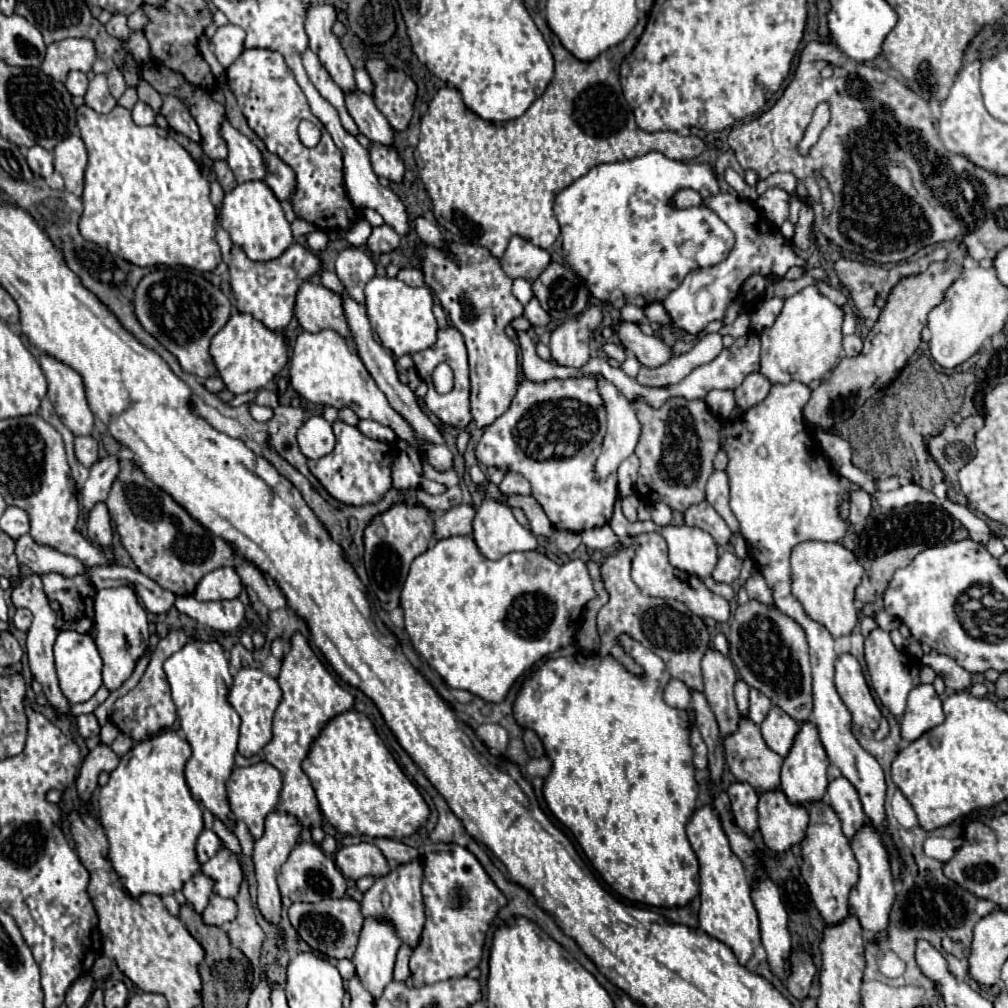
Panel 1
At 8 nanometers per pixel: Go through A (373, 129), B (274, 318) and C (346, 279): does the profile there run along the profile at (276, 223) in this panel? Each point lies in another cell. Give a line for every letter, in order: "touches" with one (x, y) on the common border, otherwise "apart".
A: apart
B: touches (262, 261)
C: apart

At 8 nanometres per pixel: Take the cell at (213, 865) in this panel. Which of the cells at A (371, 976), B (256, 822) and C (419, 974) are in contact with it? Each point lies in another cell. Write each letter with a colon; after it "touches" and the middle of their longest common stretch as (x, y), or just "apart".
A: apart
B: apart
C: apart

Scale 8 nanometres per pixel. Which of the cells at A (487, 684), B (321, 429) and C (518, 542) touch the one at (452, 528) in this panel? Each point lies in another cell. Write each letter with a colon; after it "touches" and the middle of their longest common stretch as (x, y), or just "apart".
A: touches (453, 535)
B: apart
C: touches (473, 519)

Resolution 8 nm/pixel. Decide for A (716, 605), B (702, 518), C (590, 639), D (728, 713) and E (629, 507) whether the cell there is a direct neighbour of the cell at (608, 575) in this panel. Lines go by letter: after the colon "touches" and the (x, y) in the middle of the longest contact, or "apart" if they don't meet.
A: touches (652, 596)
B: apart
C: touches (601, 607)
D: touches (701, 668)
E: apart

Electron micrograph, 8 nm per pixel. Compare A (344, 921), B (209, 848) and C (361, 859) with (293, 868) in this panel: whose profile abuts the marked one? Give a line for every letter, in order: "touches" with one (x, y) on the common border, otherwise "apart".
A: touches (320, 901)
B: apart
C: touches (338, 868)

